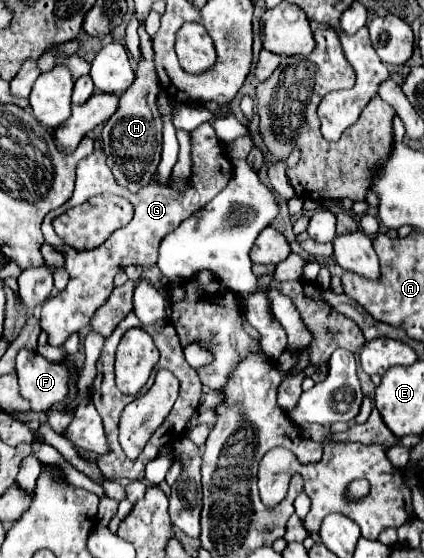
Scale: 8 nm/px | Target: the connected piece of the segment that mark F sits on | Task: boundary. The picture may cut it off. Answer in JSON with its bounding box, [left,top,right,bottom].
[17,350,71,412]

